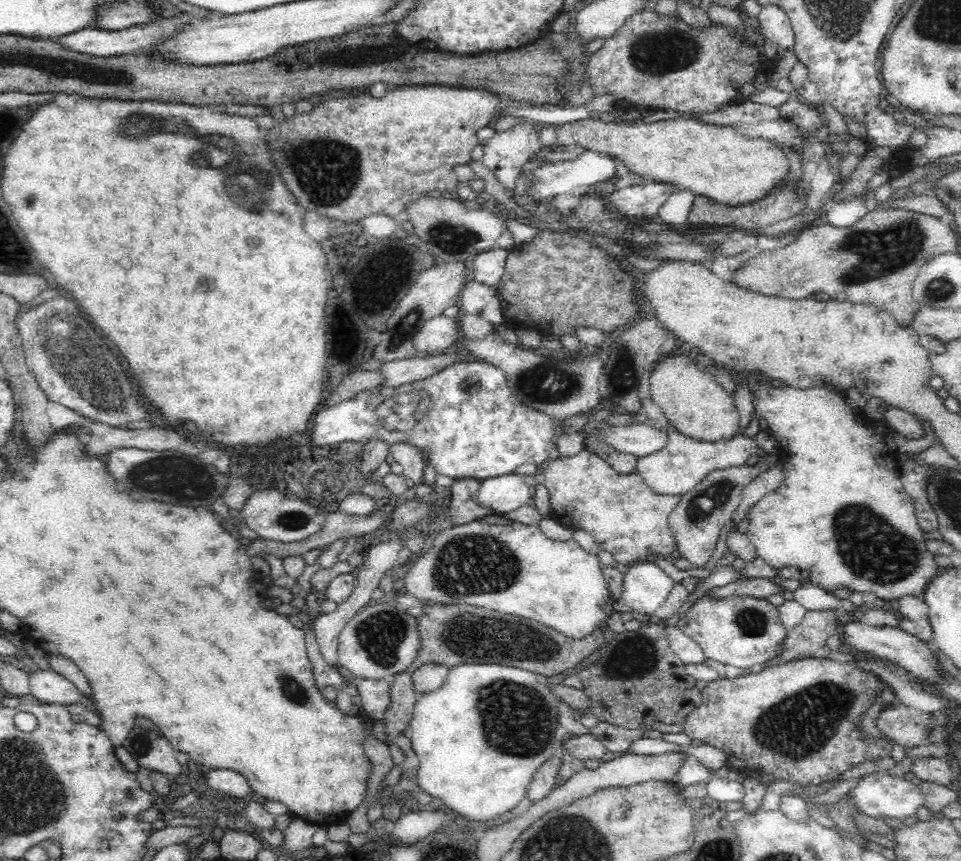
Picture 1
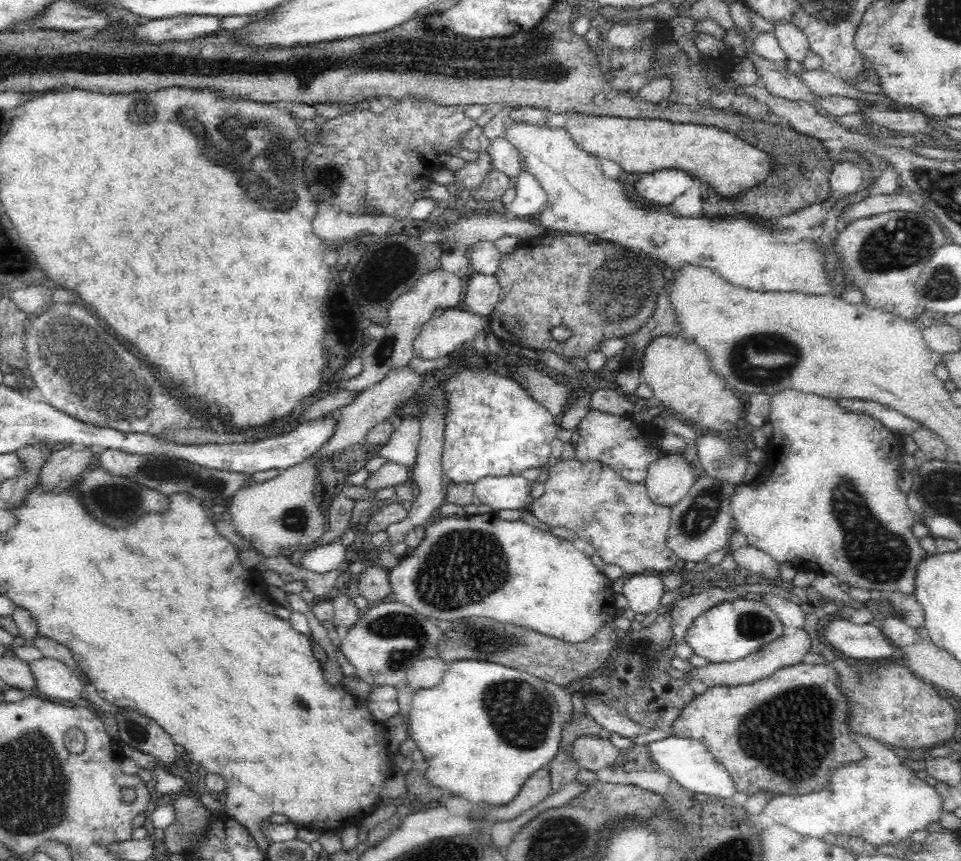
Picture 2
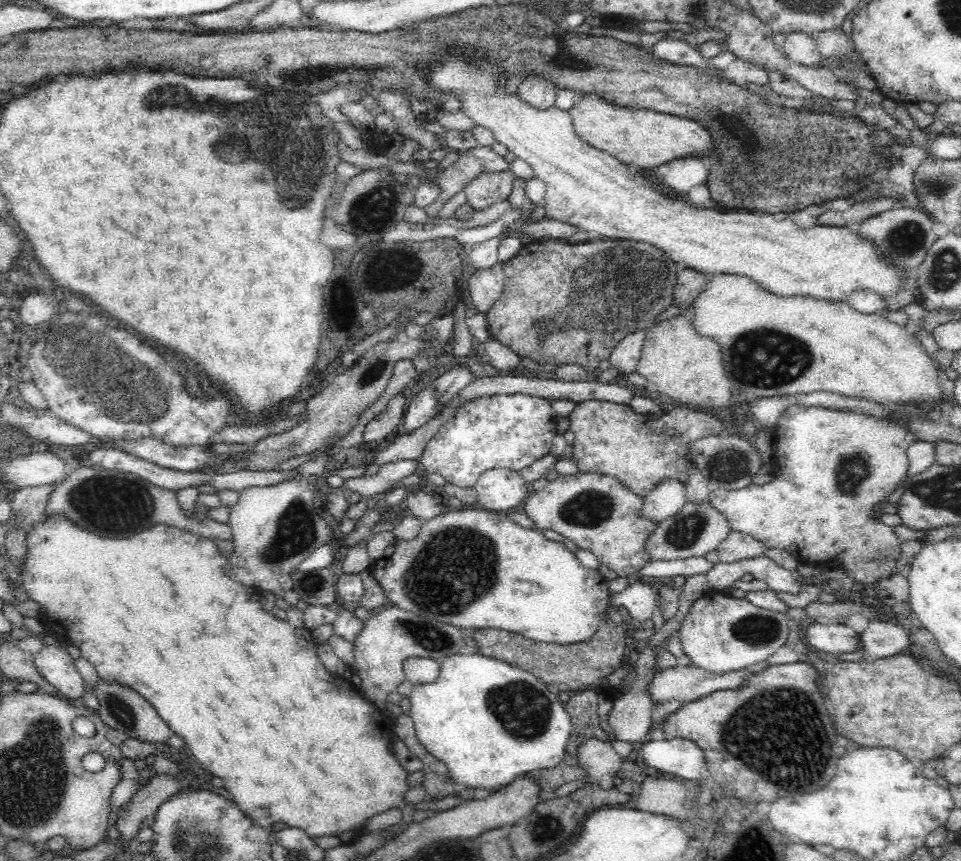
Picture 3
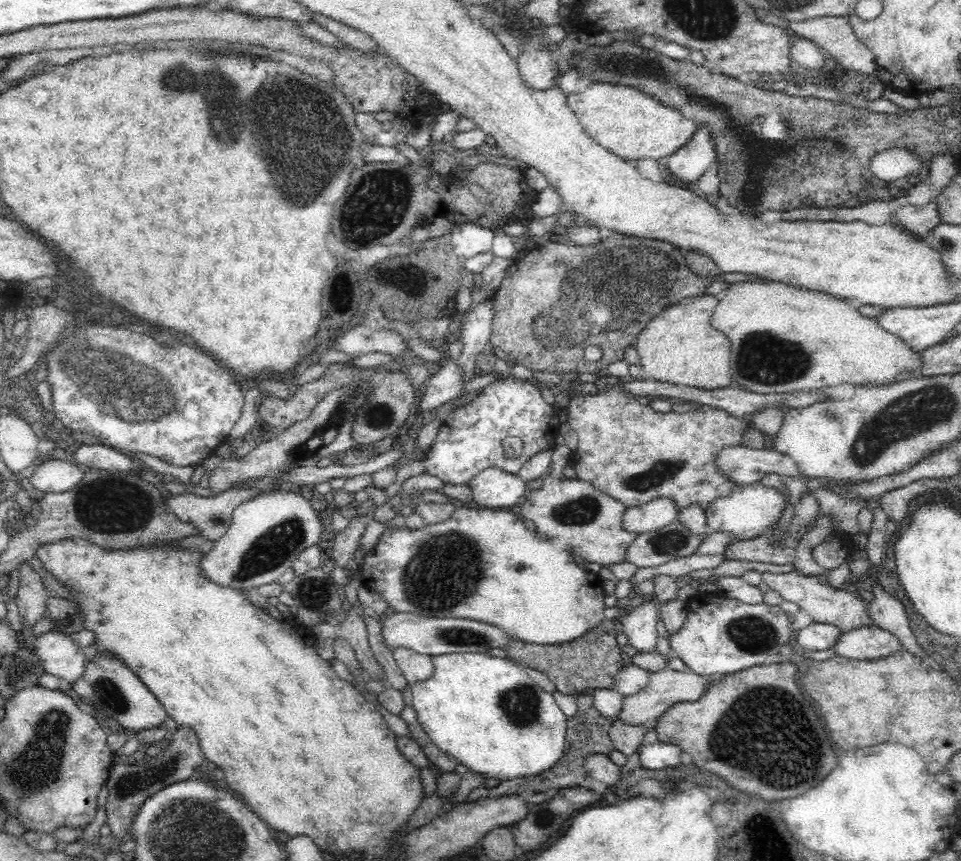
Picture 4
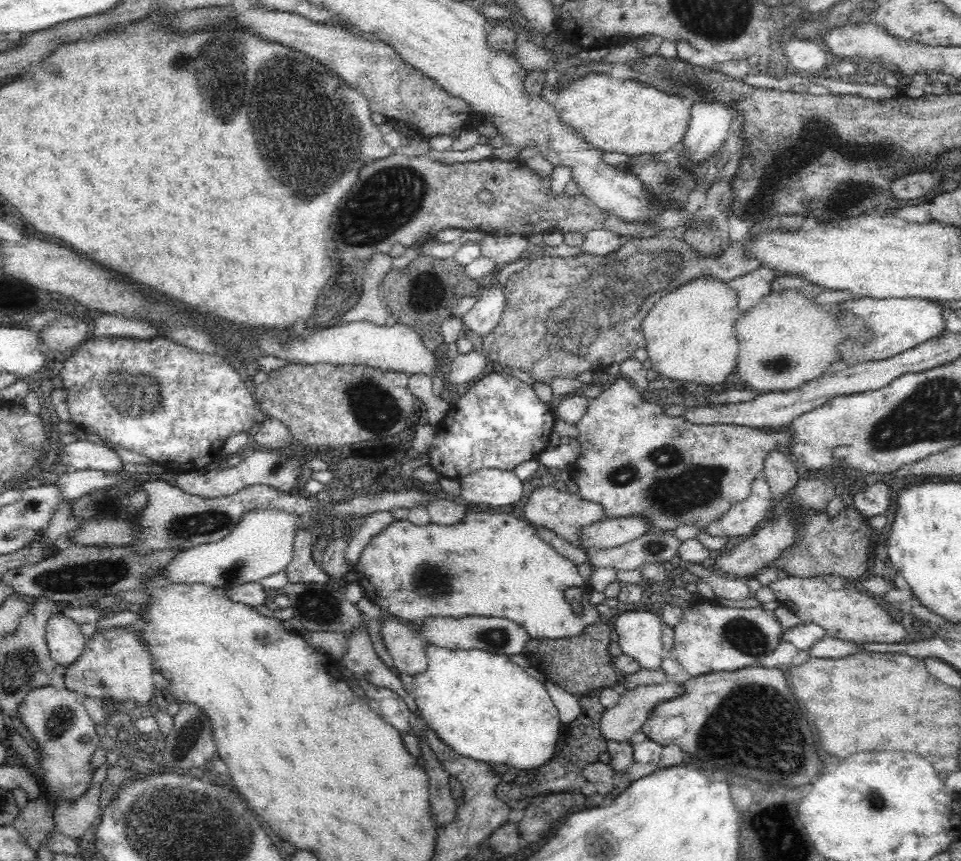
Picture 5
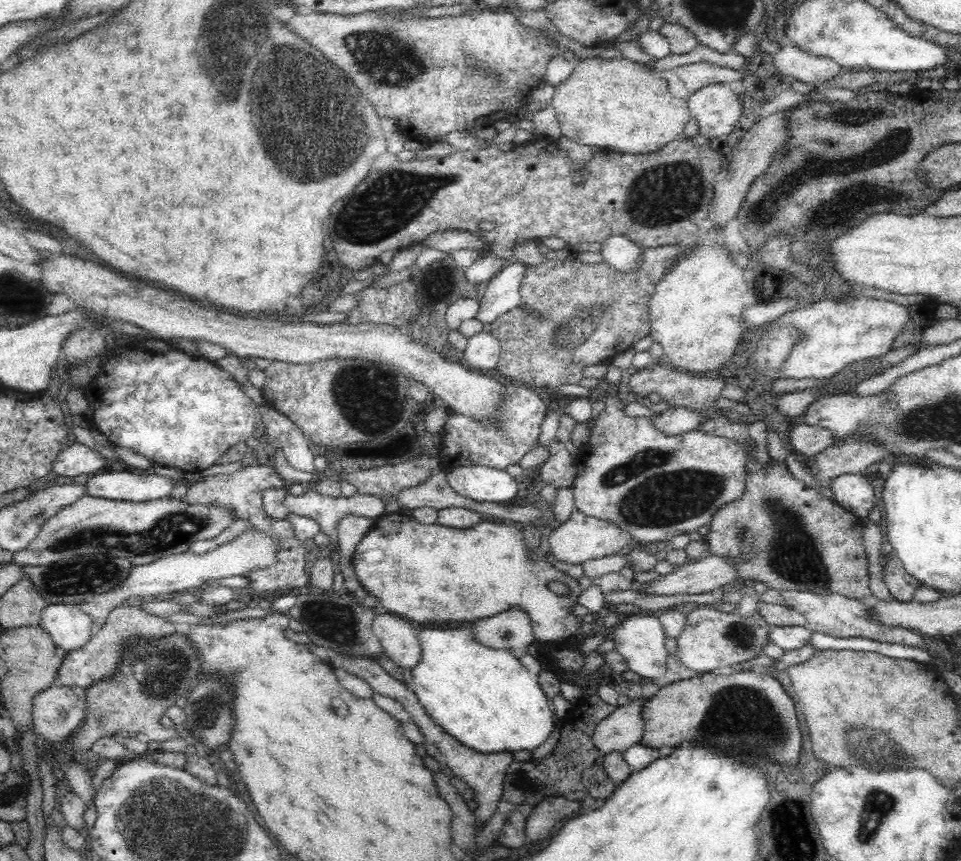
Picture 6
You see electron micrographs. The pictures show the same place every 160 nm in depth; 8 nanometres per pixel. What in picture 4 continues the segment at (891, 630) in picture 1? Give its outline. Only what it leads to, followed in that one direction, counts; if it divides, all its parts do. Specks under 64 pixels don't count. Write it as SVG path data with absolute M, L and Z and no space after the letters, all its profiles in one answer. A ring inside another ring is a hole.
M810 622L798 631L796 641L807 653L813 653L815 650L832 649L840 636L839 629L833 624Z

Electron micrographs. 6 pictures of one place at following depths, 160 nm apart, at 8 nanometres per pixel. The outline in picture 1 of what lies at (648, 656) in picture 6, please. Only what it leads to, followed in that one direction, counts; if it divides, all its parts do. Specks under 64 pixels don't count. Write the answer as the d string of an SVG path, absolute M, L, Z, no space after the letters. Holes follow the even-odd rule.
M636 564L624 574L624 590L622 590L621 600L629 606L634 615L654 616L655 612L668 598L670 590L674 588L675 582L658 567L658 565Z

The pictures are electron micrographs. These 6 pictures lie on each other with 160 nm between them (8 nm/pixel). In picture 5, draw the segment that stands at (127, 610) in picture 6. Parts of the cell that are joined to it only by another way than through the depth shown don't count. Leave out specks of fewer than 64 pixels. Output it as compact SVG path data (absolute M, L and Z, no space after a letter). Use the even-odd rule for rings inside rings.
M98 629L88 637L88 644L77 660L66 667L66 689L81 696L109 698L117 704L131 702L135 706L148 706L154 696L150 653L132 629Z

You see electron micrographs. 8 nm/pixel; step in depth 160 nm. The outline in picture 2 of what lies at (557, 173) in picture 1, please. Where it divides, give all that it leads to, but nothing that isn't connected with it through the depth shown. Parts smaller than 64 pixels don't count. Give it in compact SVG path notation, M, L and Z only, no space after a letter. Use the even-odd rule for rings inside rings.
M525 169L517 177L516 198L506 207L508 217L528 219L542 210L546 204L547 194L541 189L538 179L532 177Z

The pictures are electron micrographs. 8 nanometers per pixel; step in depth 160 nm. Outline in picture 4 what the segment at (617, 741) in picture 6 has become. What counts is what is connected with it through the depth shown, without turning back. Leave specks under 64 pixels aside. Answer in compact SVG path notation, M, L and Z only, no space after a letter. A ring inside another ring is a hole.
M665 668L656 673L650 673L649 682L642 690L623 697L622 706L616 714L615 720L630 726L642 725L647 720L659 719L666 708L670 708L672 704L678 701L695 701L698 700L706 686L714 682L715 677L698 676L694 672L674 672L669 668Z

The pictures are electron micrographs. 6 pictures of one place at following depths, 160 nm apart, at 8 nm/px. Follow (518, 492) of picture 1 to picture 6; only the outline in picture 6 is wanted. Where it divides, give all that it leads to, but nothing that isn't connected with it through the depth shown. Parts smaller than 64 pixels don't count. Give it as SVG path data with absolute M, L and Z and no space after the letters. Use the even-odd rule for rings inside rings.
M482 465L456 466L444 470L448 485L466 499L507 504L517 493L514 476L506 470Z

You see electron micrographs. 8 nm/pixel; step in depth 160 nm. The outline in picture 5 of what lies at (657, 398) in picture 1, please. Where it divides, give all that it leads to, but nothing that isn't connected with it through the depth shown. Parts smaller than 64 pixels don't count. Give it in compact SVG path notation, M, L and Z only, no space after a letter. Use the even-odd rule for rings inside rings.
M694 278L662 296L642 320L647 356L654 370L672 380L687 380L720 389L737 363L739 342L735 320L738 316L737 290L718 278Z

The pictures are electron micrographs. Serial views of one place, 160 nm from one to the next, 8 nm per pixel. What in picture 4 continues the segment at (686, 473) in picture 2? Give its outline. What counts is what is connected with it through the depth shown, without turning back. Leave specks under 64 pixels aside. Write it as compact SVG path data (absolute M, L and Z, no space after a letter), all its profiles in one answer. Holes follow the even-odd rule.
M666 498L654 499L637 507L626 508L622 514L622 528L636 533L636 536L651 530L658 531L676 521L678 513L674 501Z

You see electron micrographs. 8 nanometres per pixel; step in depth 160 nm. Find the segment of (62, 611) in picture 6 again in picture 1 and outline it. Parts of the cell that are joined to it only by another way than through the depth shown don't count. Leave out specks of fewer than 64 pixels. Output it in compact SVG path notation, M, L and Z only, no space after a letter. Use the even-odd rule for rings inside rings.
M39 668L29 676L29 692L40 703L67 706L81 700L77 687L53 669L41 670Z

